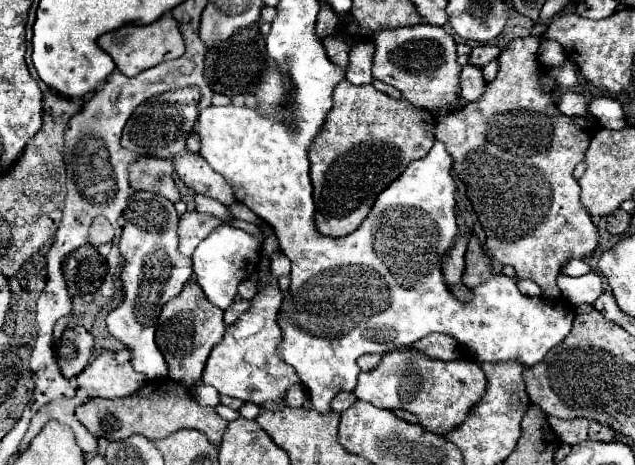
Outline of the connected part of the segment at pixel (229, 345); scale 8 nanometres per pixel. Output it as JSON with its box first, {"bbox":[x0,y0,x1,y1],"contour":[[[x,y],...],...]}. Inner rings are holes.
{"bbox":[203,258,299,406],"contour":[[[269,258],[259,260],[259,270],[267,270],[267,278],[271,278],[271,282],[267,282],[267,286],[261,286],[259,292],[251,298],[249,310],[243,312],[235,324],[227,326],[223,340],[211,350],[203,372],[203,382],[215,386],[219,394],[233,396],[243,402],[255,402],[259,406],[267,402],[279,402],[289,386],[299,384],[297,372],[277,354],[277,344],[281,340],[277,312],[283,294],[279,290],[277,276],[271,272],[269,264]]]}

